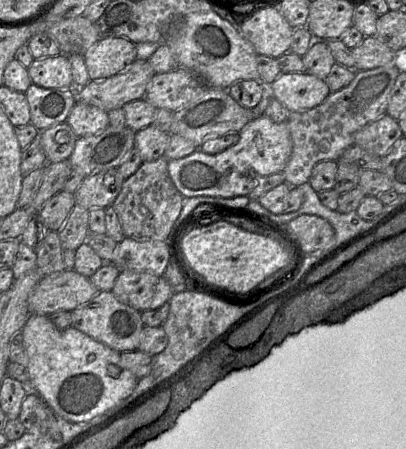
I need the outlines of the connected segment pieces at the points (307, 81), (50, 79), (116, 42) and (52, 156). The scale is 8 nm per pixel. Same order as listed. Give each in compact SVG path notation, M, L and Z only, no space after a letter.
M293 72L281 73L271 83L270 92L288 112L300 112L323 103L331 90L325 79L307 72Z
M60 53L34 59L28 67L31 82L36 86L51 89L72 89L73 75L68 55Z
M125 37L100 38L84 53L90 81L114 76L136 59L136 44Z
M67 122L52 125L40 131L38 140L47 163L69 160L78 137Z

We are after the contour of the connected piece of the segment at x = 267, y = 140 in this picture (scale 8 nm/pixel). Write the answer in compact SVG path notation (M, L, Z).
M262 115L250 121L239 133L239 141L218 154L197 149L184 158L169 160L169 175L184 198L248 196L262 178L283 172L292 152L286 122L274 122Z

